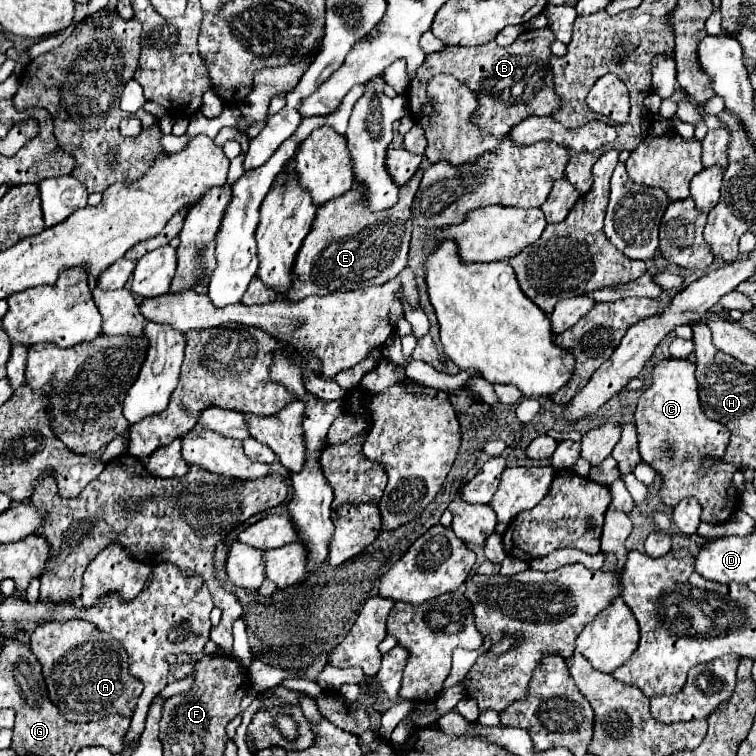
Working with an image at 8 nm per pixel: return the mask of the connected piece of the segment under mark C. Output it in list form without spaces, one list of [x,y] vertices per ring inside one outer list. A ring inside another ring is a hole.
[[[670,358],[654,366],[652,384],[642,392],[636,408],[636,428],[642,460],[662,476],[660,498],[674,506],[682,498],[696,498],[702,506],[702,522],[720,524],[734,516],[740,504],[740,494],[732,486],[732,476],[740,470],[722,460],[728,446],[728,428],[706,418],[698,398],[694,378],[696,366],[690,360]],[[706,456],[716,458],[710,468],[702,466]]]

